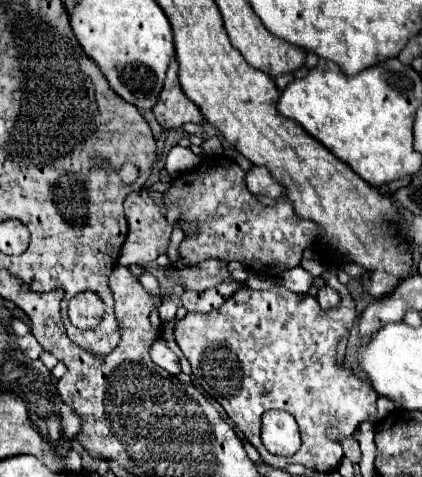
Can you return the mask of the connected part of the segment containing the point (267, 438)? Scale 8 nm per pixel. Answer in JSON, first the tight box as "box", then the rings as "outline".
{"box":[262,410,300,456],"outline":[[[270,410],[262,416],[262,442],[270,454],[292,456],[300,448],[300,434],[292,414]]]}

